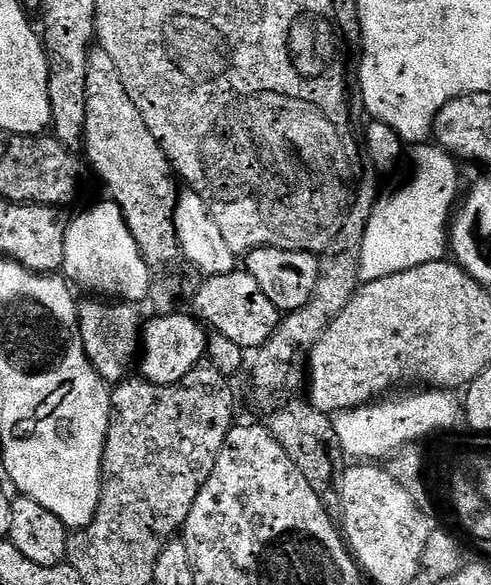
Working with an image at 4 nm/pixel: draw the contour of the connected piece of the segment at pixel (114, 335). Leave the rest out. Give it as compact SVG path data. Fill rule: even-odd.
M92 300L79 303L80 335L92 366L105 382L115 384L129 377L142 350L142 317L139 305L119 300Z

